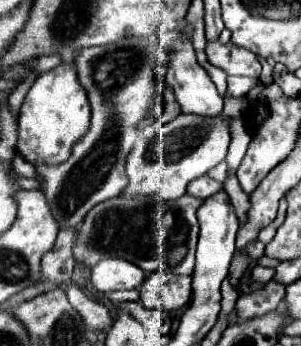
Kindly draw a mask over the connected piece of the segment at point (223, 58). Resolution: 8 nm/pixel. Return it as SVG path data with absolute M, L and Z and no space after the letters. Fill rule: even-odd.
M208 41L204 51L206 51L208 61L228 71L228 75L248 75L254 79L260 77L262 67L258 63L258 57L248 49L242 49L234 43L222 45L220 41Z

